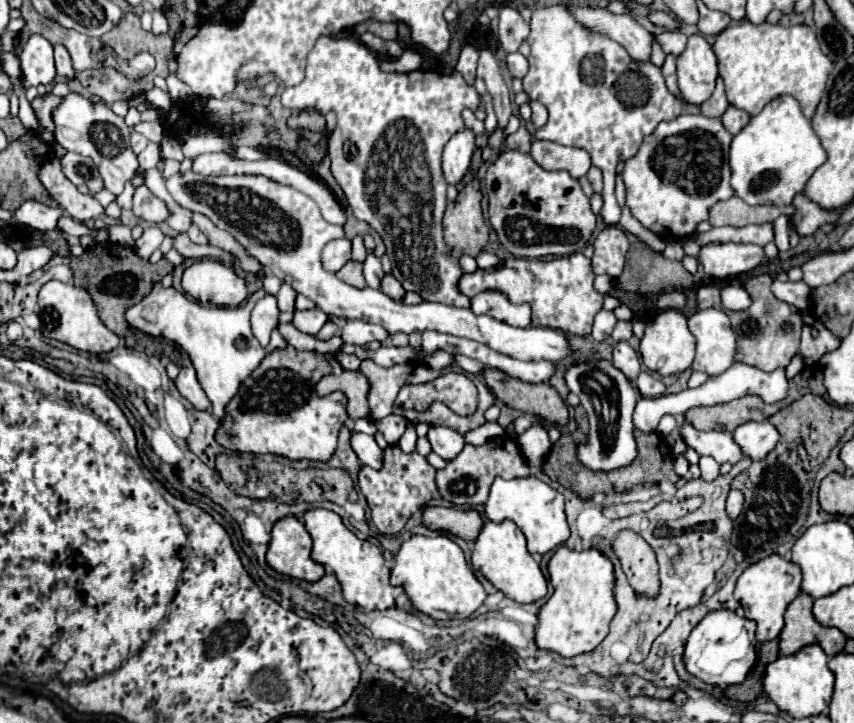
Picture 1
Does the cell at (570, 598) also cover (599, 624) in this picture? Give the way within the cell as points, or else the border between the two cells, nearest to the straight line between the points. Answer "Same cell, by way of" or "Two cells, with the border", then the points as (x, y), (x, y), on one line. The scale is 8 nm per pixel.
Same cell, by way of (579, 618)

